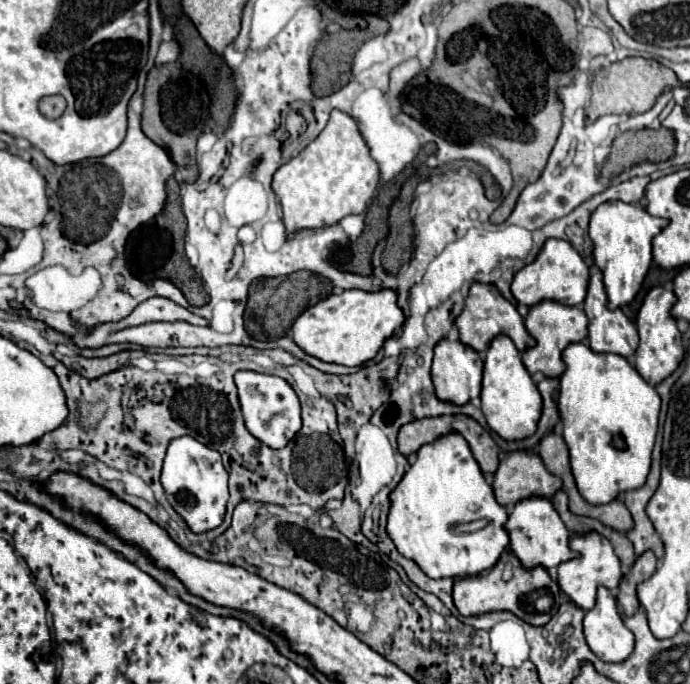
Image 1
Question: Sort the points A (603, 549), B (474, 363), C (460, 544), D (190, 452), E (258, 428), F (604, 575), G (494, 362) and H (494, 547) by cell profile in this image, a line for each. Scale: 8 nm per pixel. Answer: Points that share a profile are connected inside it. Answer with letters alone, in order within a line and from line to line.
A F
B
C H
D
E
G

